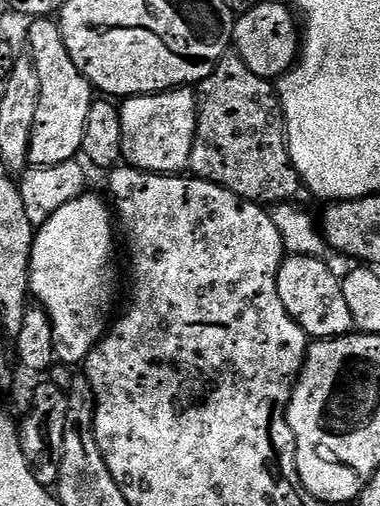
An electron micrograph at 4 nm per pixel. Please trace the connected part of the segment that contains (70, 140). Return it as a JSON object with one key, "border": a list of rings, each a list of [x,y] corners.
{"border":[[[54,19],[33,20],[29,27],[29,59],[37,66],[37,78],[41,78],[41,98],[37,102],[37,118],[33,122],[29,142],[29,161],[34,167],[47,168],[74,160],[80,155],[85,138],[85,122],[93,103],[93,89],[81,70],[77,70],[73,58],[69,58],[69,50],[65,50],[61,30]]]}

